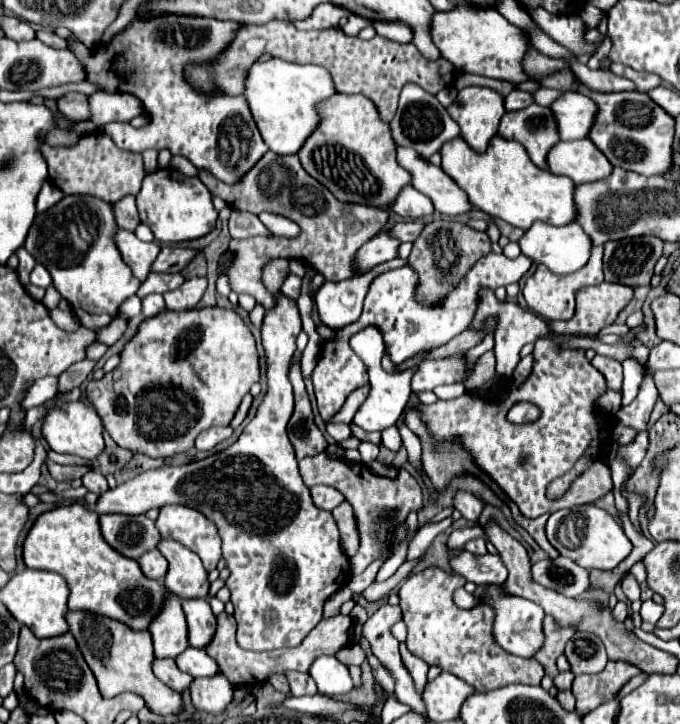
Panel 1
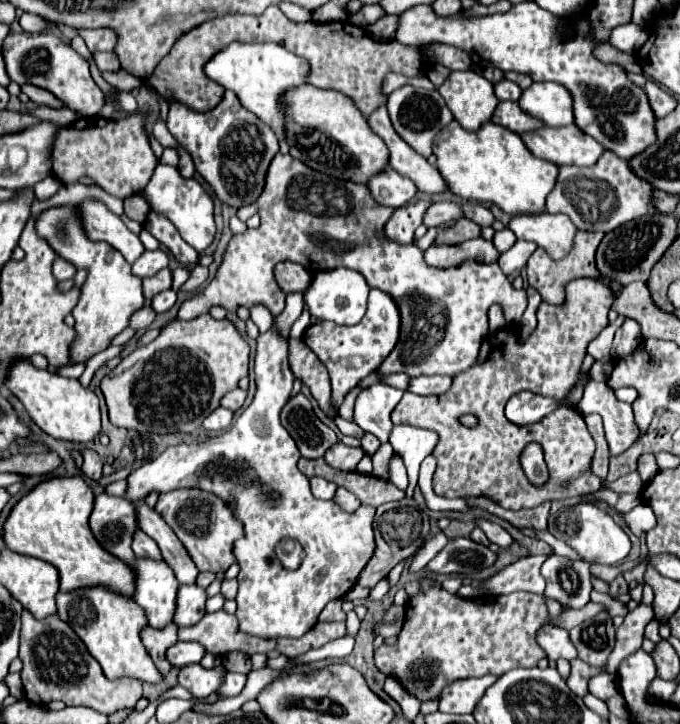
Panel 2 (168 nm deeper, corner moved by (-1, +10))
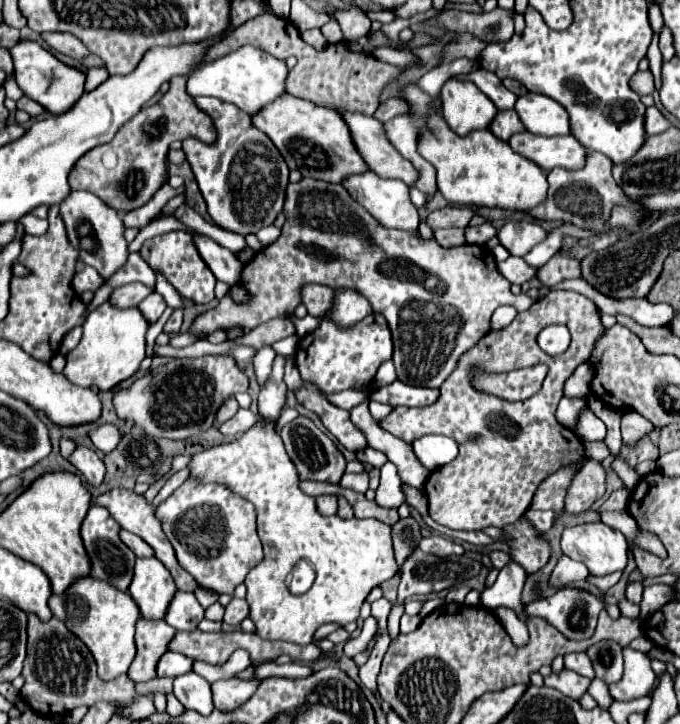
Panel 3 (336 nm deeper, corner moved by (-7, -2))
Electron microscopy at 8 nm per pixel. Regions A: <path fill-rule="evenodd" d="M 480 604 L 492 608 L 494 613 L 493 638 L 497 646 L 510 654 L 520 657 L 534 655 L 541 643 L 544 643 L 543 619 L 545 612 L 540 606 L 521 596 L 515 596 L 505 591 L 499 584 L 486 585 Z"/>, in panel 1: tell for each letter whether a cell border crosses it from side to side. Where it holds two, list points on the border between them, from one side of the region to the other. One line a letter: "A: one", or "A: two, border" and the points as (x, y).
A: one

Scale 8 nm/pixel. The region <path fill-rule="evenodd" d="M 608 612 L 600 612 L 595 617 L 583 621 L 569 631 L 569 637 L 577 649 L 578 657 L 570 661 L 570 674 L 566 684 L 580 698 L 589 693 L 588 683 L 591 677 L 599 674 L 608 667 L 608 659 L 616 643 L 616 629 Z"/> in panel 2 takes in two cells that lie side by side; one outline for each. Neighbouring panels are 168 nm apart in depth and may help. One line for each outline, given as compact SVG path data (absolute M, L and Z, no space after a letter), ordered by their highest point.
M608 612L583 621L569 631L578 657L590 667L605 670L616 643L616 629Z
M579 657L570 661L570 674L566 678L566 684L573 693L580 698L589 693L588 683L591 677L602 672L602 669L590 667L590 664L583 662Z

